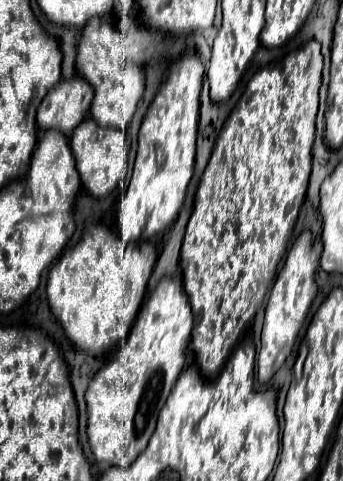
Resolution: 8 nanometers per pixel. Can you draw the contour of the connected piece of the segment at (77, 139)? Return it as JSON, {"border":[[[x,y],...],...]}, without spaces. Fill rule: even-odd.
{"border":[[[86,119],[72,131],[70,137],[70,147],[76,159],[76,169],[80,173],[80,179],[84,187],[94,195],[94,197],[106,197],[110,195],[120,179],[126,177],[126,137],[122,131],[116,131],[116,127],[98,127],[94,119]]]}

